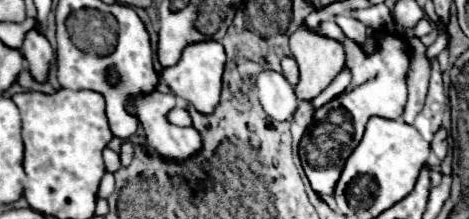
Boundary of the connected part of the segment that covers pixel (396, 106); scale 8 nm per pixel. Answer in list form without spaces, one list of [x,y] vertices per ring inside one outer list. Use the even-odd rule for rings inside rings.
[[[334,21],[320,23],[318,31],[322,31],[322,35],[330,35],[332,39],[342,39],[342,45],[346,47],[346,67],[352,71],[350,87],[342,95],[334,97],[328,103],[328,107],[320,107],[314,113],[314,121],[308,127],[306,137],[302,137],[300,141],[302,147],[299,149],[299,156],[304,173],[310,181],[312,191],[320,199],[324,199],[334,195],[334,188],[340,179],[342,167],[346,159],[350,157],[350,153],[360,143],[366,121],[372,115],[380,115],[388,119],[402,117],[406,95],[408,95],[406,73],[410,67],[410,53],[408,53],[408,43],[404,43],[396,35],[382,37],[378,43],[378,49],[372,55],[364,55],[362,47],[350,41]]]

